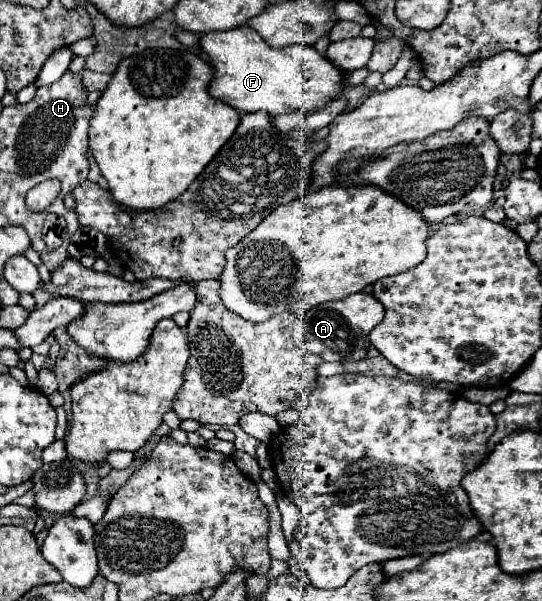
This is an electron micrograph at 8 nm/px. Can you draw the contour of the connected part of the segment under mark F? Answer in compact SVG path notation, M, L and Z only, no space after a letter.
M249 25L205 33L199 37L199 47L209 57L213 69L213 79L207 89L209 95L243 113L267 111L275 117L295 109L321 109L325 103L339 97L345 87L341 69L325 59L315 47L287 45L273 49Z

